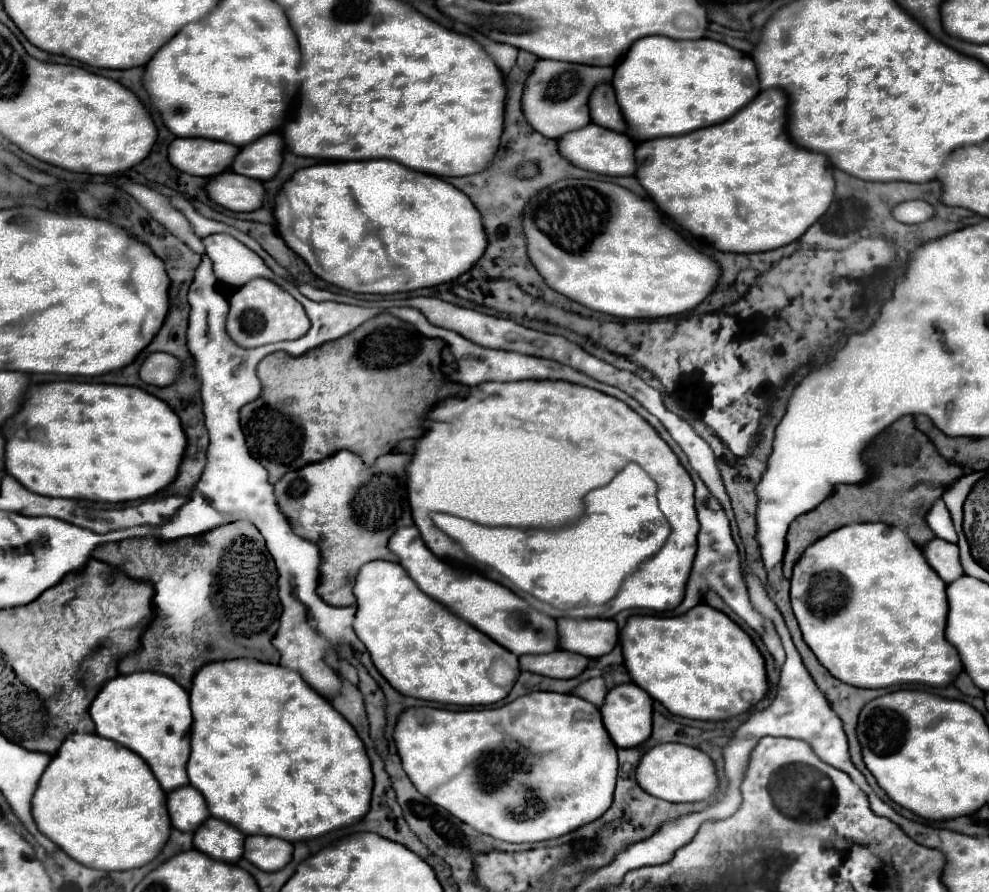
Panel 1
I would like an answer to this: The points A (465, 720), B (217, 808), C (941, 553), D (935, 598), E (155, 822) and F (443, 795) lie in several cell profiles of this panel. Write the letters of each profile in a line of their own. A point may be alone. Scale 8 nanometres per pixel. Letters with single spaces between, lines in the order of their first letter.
A F
B
C
D
E

